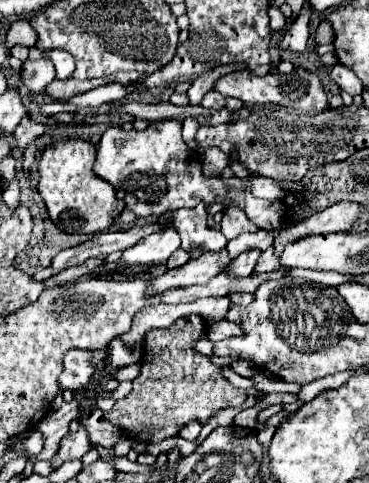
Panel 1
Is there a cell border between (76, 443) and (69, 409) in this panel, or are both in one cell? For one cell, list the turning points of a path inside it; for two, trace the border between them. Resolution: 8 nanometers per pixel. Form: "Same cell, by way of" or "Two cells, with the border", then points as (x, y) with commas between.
Two cells, with the border (51, 460), (59, 452), (60, 440), (62, 440), (62, 438), (67, 433), (69, 433)

